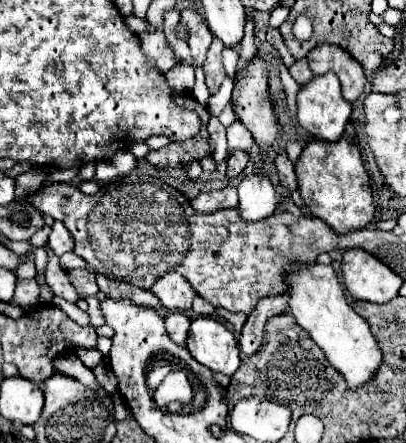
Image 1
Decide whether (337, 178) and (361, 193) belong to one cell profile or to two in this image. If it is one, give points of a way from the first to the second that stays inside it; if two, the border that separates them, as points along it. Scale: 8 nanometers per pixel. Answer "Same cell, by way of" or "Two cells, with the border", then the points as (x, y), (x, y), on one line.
Same cell, by way of (346, 189)

